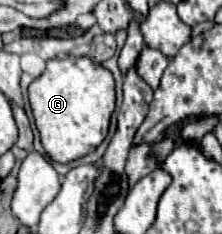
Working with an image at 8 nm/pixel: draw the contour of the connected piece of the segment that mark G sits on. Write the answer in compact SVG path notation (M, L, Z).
M87 56L55 58L55 60L49 60L45 72L29 84L29 104L33 110L35 126L39 130L41 146L45 154L53 162L67 164L91 154L105 140L109 130L109 118L115 110L115 82L109 70L105 70L101 64L93 62Z

